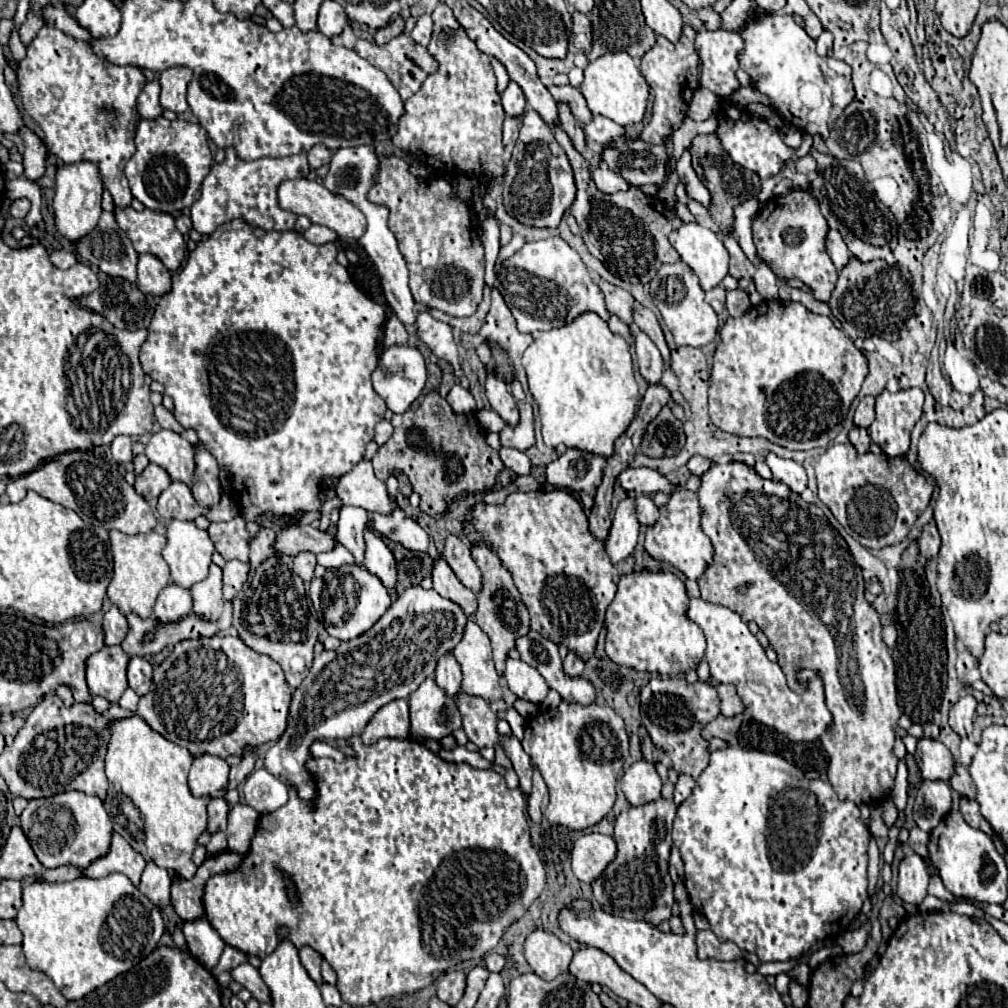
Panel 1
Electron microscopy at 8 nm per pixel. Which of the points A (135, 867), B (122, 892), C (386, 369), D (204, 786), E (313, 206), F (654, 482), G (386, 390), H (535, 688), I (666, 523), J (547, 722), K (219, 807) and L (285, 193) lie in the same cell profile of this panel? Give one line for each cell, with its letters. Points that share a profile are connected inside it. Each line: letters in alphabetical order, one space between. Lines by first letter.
A
B
C G
D
E L
F
H
I
J
K

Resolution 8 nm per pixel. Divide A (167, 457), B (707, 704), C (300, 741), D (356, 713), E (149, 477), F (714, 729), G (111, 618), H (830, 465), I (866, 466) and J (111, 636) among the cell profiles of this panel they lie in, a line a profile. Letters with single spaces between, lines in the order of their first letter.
A
B
C D
E
F
G J
H I

